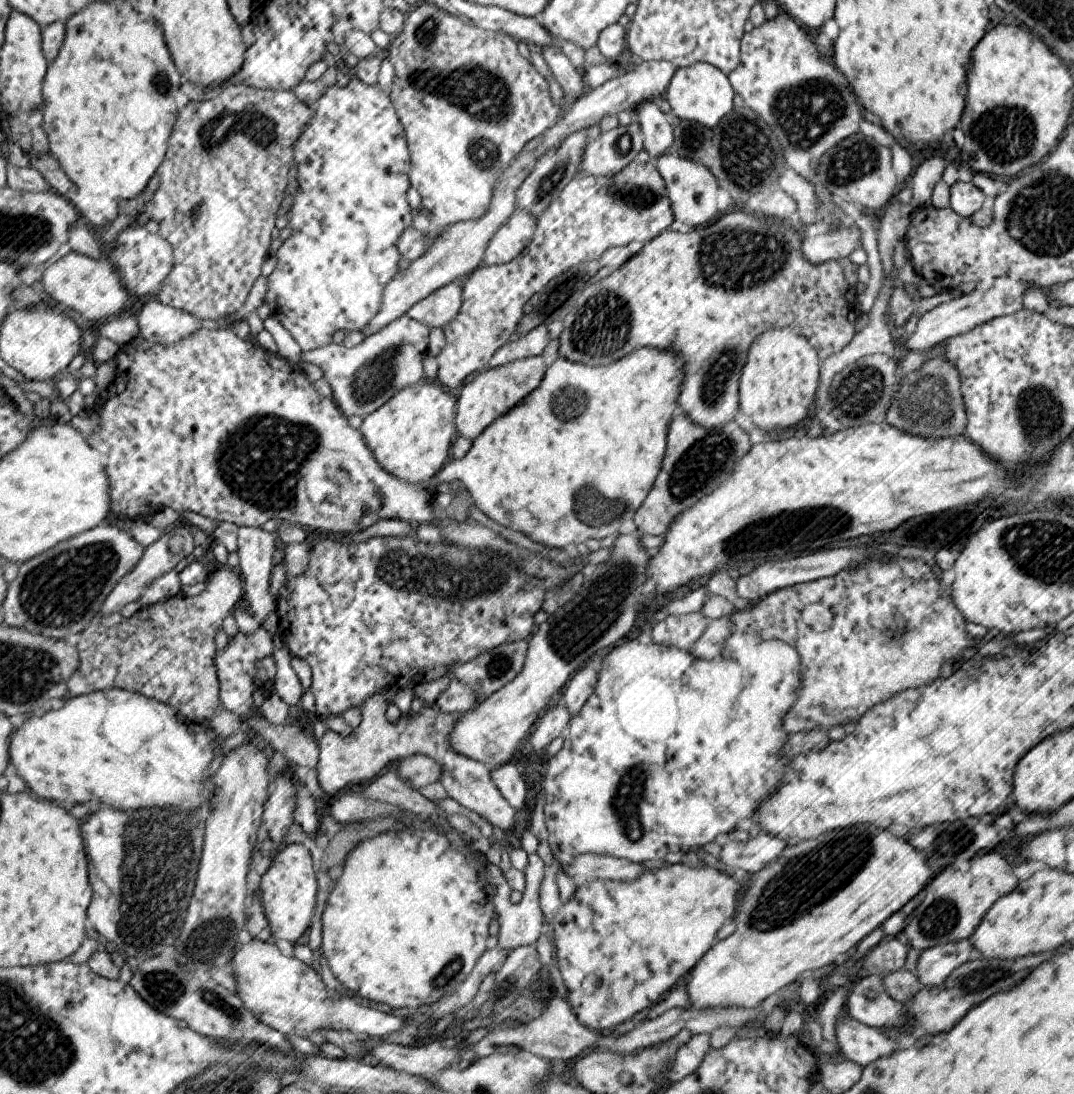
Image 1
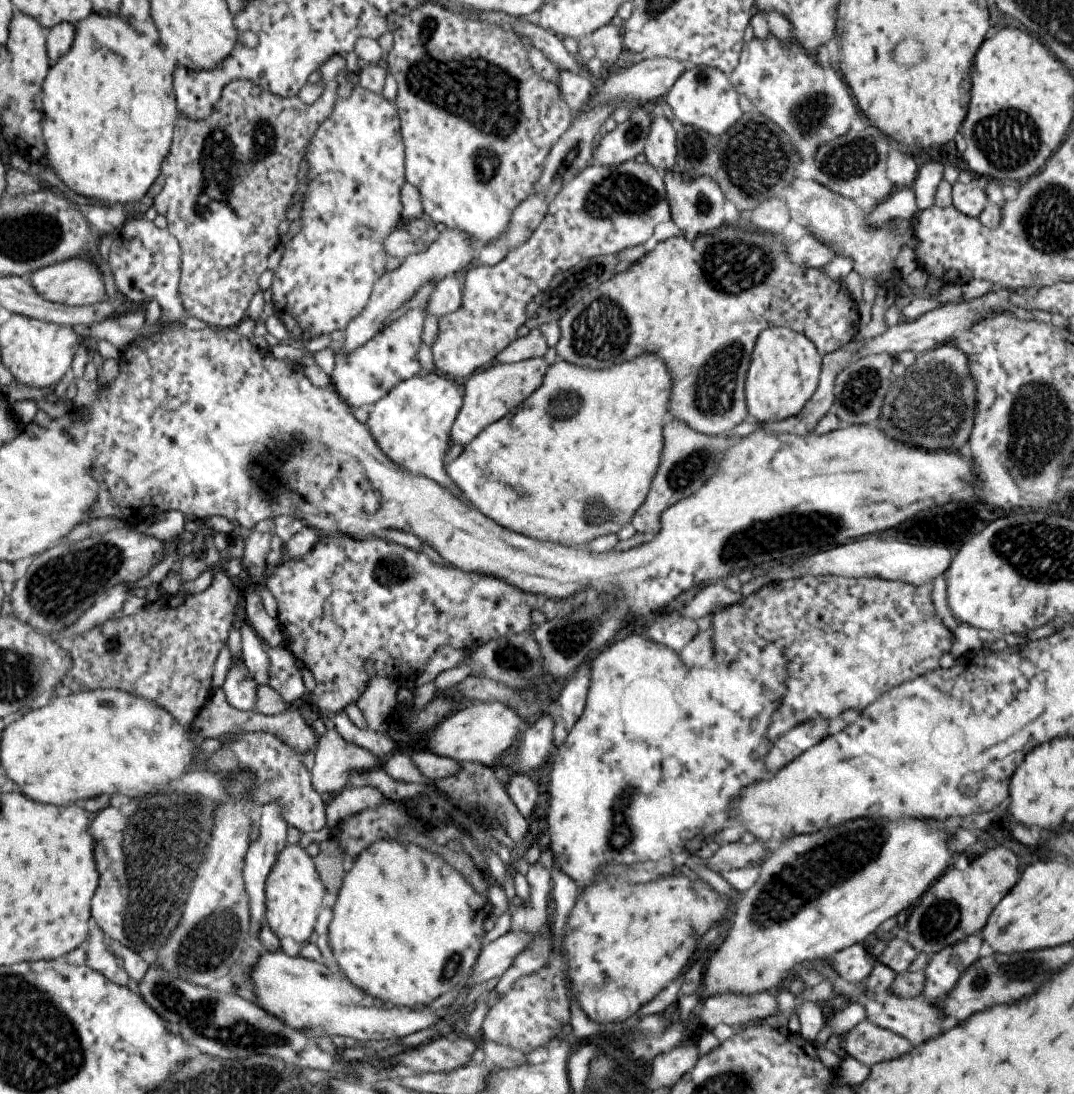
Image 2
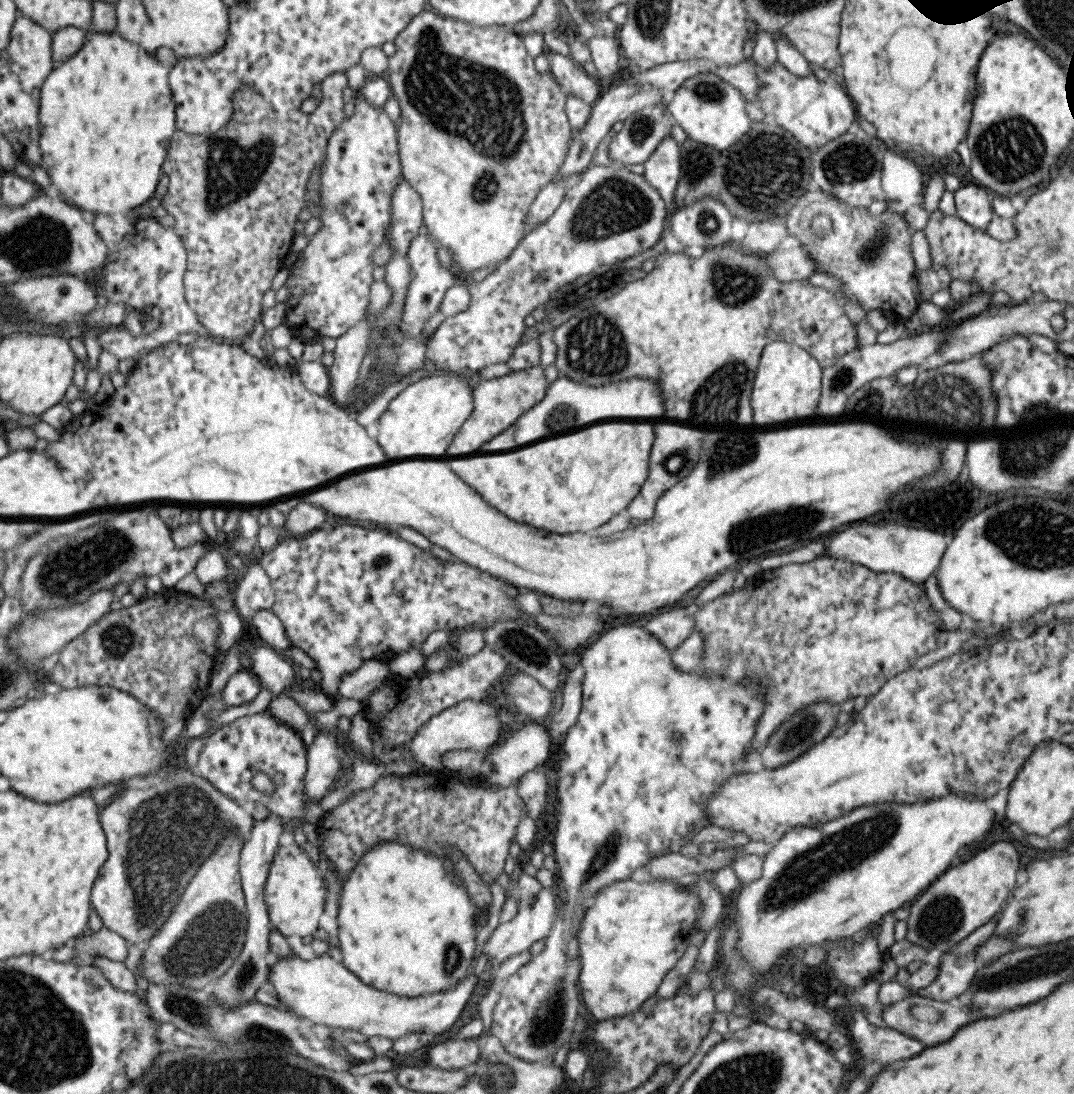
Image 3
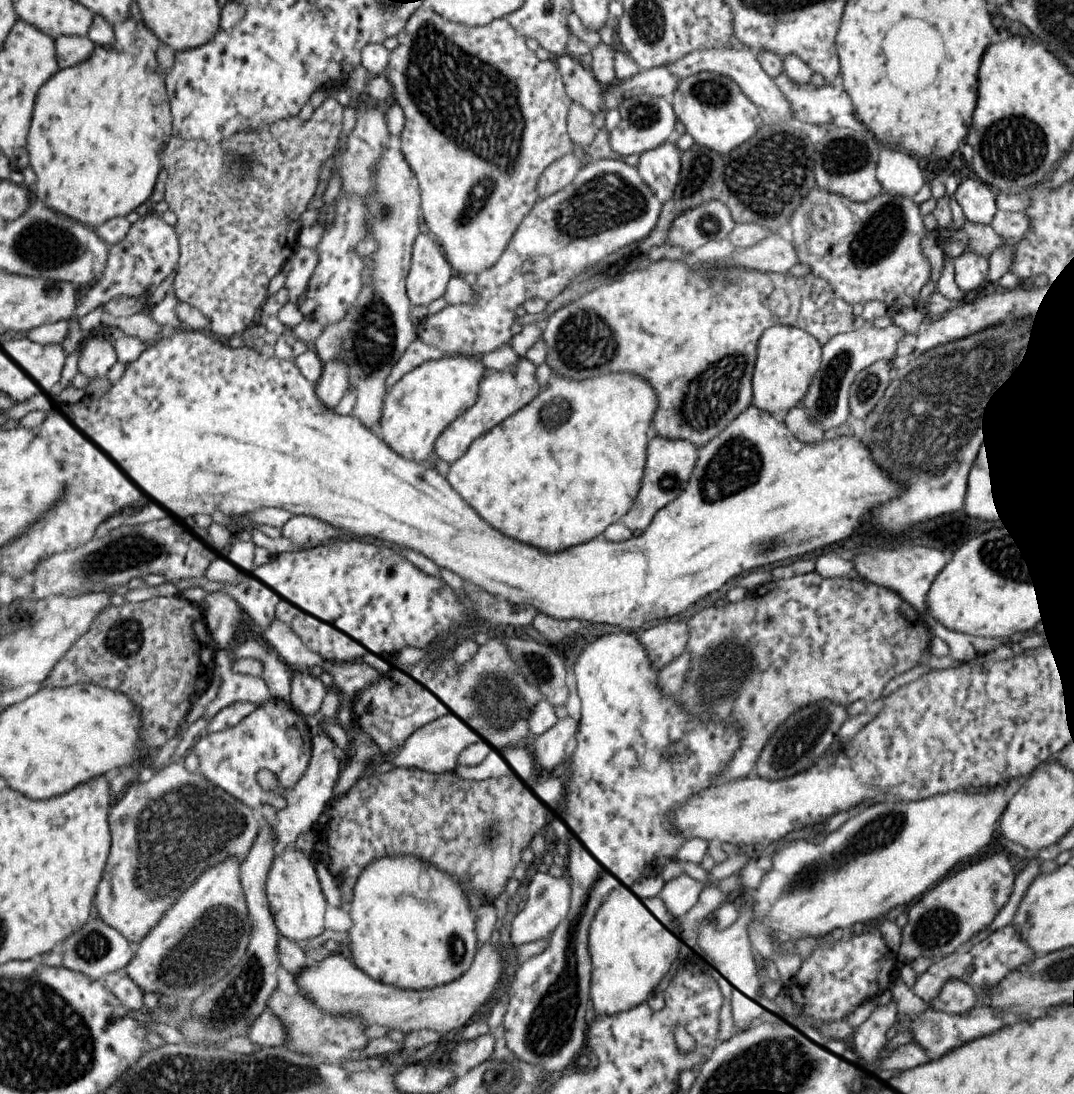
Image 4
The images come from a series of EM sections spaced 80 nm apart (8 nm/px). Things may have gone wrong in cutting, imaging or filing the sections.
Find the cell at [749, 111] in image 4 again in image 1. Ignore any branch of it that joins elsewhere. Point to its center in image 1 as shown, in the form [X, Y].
[700, 93]

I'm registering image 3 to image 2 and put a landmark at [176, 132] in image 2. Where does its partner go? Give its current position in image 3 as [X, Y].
[176, 135]

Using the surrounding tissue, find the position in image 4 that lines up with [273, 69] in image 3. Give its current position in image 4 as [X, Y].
[271, 67]

